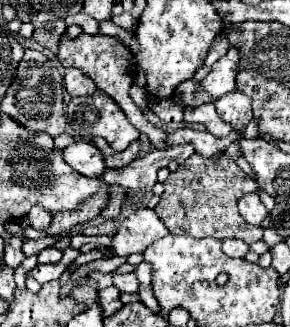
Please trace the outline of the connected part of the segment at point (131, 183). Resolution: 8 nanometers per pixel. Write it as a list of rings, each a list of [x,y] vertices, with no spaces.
[[[174,146],[168,150],[152,150],[144,158],[136,158],[132,164],[118,170],[106,170],[102,174],[102,180],[106,184],[120,184],[124,188],[152,188],[156,182],[156,172],[168,162],[184,164],[194,154],[192,146]]]

